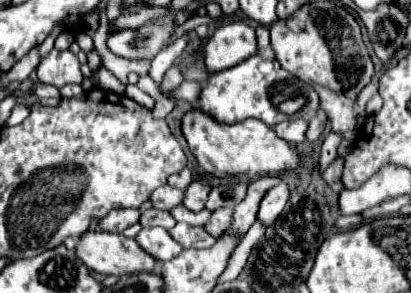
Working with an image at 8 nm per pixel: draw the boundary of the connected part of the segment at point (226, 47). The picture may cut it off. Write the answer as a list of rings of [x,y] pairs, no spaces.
[[[245,21],[223,23],[205,43],[205,67],[207,73],[235,67],[243,59],[257,53],[255,29]]]

